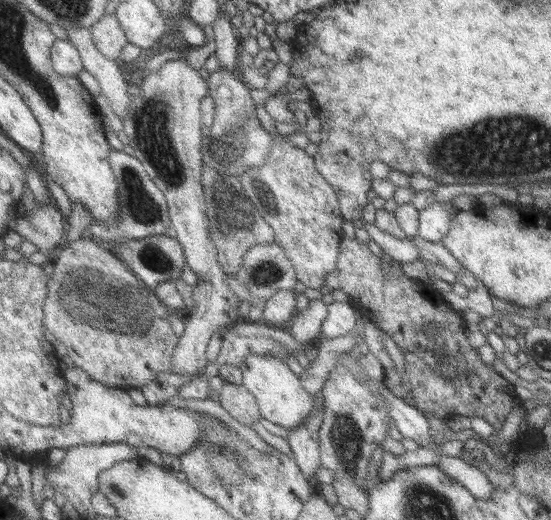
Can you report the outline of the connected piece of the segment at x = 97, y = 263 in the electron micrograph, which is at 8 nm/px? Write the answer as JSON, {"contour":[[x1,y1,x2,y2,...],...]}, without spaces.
{"contour":[[86,236,58,250,53,265,54,270,49,280,49,297,44,307,44,325,66,347,77,368,84,369,97,382,125,391,142,389,151,381,155,381,160,373,172,372,175,368,173,352,177,348,180,335,169,321,171,311,114,250,99,247,90,236]]}

